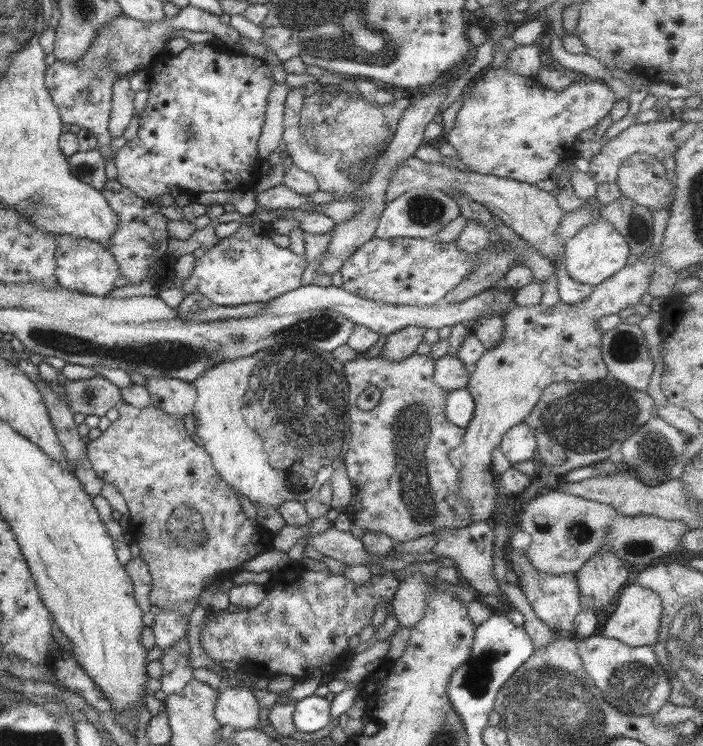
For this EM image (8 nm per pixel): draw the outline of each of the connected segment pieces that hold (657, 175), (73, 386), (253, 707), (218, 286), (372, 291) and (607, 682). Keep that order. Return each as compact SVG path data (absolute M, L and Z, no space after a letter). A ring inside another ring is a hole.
M634 153L620 165L617 184L622 194L652 211L671 208L675 199L672 180L654 155Z
M98 375L95 378L80 381L68 381L62 387L66 389L68 397L65 400L68 400L67 404L73 413L80 412L80 414L85 416L95 414L96 416L106 418L106 412L110 408L115 408L119 403L122 403L121 390L118 386Z
M223 685L214 706L214 717L225 729L253 730L260 727L260 703L248 688Z
M239 224L235 233L220 239L202 258L196 259L192 275L178 286L184 295L199 293L224 307L267 303L299 288L307 266L304 256L280 248L270 236L256 235L248 224Z
M374 237L358 248L341 267L347 292L379 304L394 306L437 305L465 277L481 266L479 256L458 249L456 242L440 243L432 239L378 239Z
M594 635L578 641L578 656L596 688L603 692L606 702L622 714L653 715L668 703L672 684L658 663L653 645L632 648L619 640Z

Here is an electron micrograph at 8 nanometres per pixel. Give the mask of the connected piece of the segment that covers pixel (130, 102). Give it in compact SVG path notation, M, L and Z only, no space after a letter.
M118 78L112 86L112 108L108 122L112 138L122 137L135 114L134 96L136 96L136 91L130 89L128 79Z

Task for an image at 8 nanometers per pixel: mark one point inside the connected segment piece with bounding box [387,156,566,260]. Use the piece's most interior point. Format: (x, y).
(534, 214)

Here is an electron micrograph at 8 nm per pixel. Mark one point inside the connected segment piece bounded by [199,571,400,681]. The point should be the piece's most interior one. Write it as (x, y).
(291, 632)

